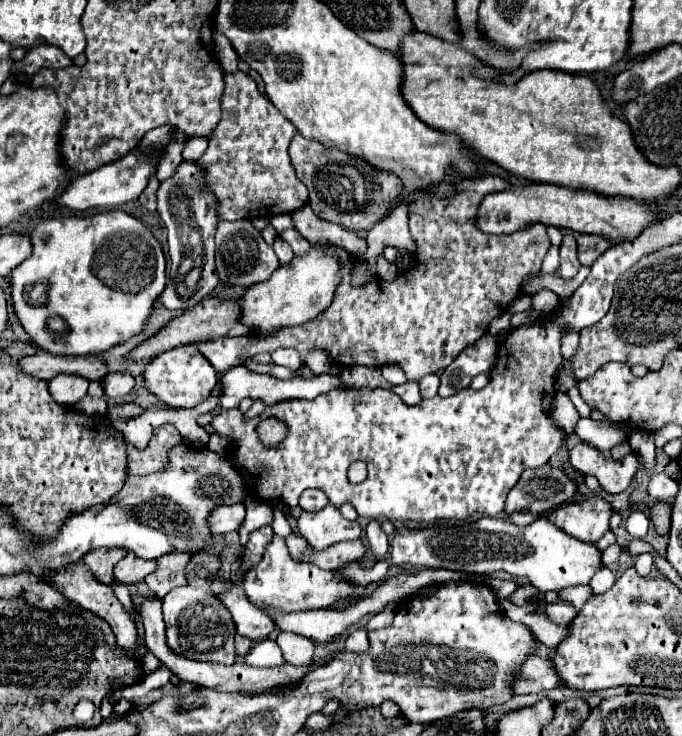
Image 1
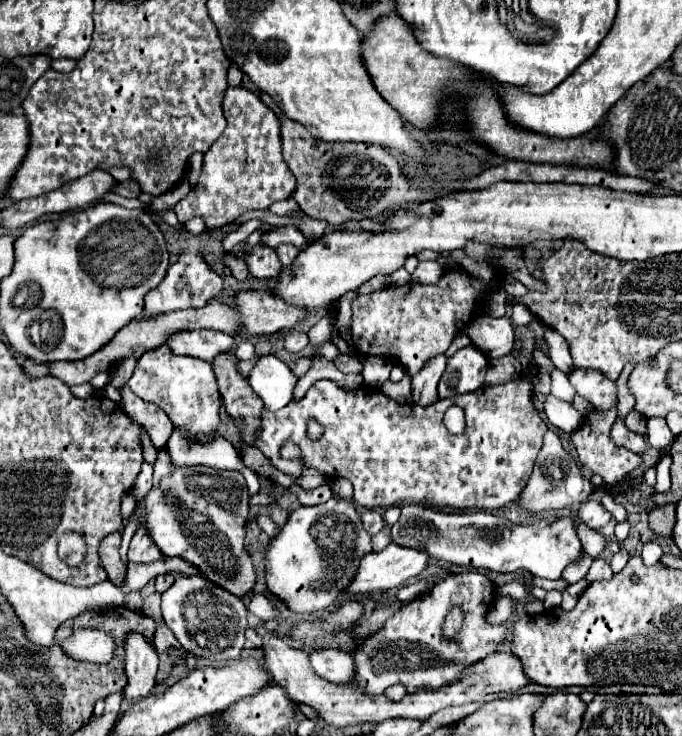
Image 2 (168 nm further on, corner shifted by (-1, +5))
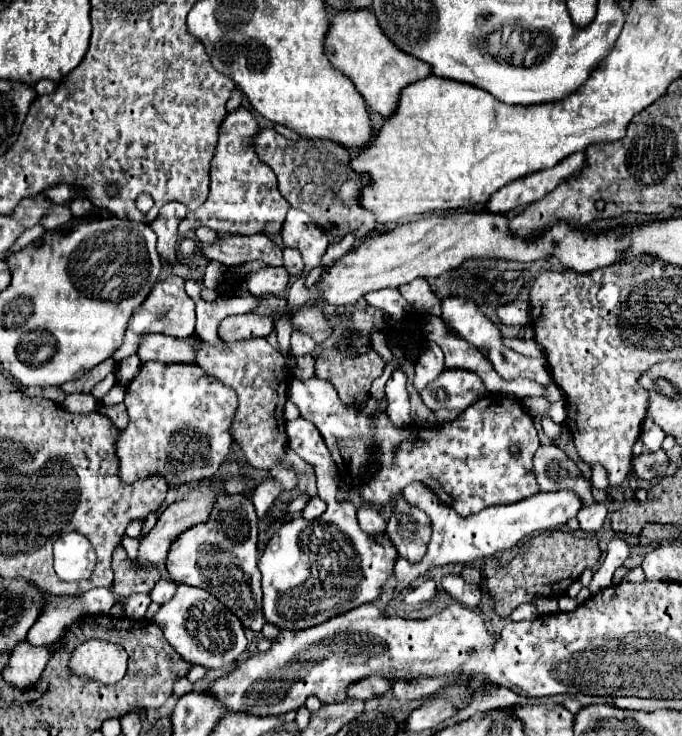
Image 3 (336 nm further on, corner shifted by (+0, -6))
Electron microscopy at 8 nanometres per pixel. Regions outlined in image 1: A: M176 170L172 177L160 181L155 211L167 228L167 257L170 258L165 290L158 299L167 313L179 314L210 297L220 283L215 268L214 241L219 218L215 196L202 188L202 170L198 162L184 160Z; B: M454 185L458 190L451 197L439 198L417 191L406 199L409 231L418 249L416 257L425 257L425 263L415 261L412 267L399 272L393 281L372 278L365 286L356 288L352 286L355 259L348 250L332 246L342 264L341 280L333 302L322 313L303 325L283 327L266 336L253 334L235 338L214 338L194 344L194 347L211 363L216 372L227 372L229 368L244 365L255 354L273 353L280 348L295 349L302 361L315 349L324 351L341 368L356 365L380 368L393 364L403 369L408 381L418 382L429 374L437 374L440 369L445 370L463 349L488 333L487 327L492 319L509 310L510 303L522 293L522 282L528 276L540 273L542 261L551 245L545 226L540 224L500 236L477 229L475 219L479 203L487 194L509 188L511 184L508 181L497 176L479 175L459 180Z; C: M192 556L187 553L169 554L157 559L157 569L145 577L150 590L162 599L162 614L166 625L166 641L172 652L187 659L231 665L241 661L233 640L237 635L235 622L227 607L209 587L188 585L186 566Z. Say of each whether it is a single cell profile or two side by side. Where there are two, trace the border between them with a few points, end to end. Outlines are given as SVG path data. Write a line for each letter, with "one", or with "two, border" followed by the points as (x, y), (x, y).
A: one
B: one
C: two, border (187, 585), (182, 584), (173, 588), (162, 600)

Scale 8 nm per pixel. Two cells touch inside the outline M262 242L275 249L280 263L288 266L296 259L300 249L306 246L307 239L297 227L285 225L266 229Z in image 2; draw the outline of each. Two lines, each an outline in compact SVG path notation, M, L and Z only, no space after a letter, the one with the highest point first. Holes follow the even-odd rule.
M285 225L266 229L262 242L271 246L272 249L277 248L280 244L293 244L293 247L303 249L306 246L307 239L297 227Z
M280 244L275 248L276 255L283 266L288 266L296 259L300 249L293 247L293 244Z

